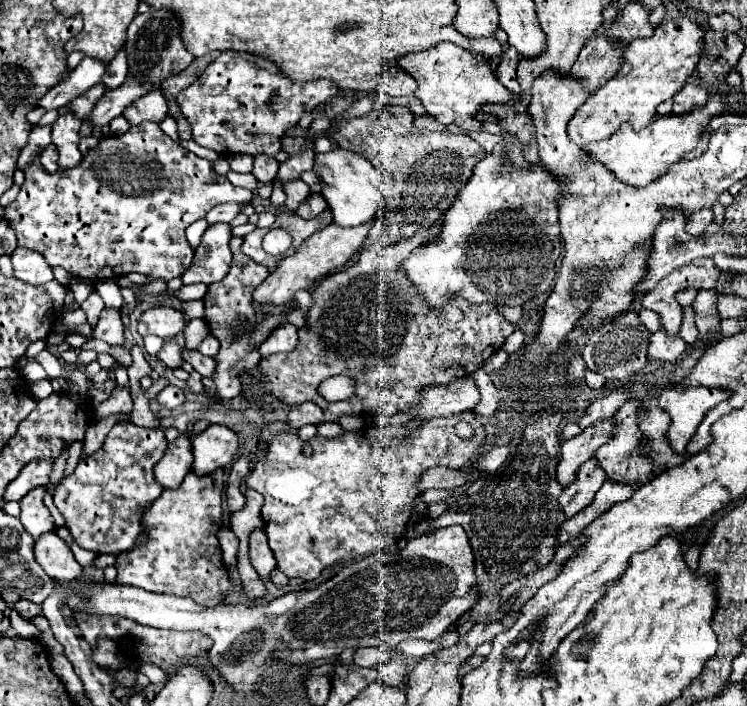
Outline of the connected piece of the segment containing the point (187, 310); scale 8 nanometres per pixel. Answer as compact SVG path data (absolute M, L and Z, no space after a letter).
M201 300L184 302L184 314L188 318L204 318L204 302Z

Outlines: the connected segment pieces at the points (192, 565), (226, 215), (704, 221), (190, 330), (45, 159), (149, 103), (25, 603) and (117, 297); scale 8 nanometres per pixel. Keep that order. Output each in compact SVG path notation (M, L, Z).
M218 470L210 478L194 478L186 474L178 490L164 490L158 500L142 514L144 542L116 556L120 584L136 586L154 594L188 596L200 606L216 606L224 602L234 582L222 560L218 530L224 526L222 492L225 472Z
M222 204L222 206L216 206L208 216L208 226L210 224L218 224L218 222L224 222L224 224L230 224L234 220L234 216L238 214L240 210L240 204Z
M700 210L698 214L690 214L690 218L686 218L686 230L694 236L704 236L704 230L712 222L712 218L712 210Z
M191 319L183 330L185 347L189 350L197 350L202 340L210 333L207 322L203 319Z
M53 143L48 144L40 153L40 163L48 172L58 170L58 148Z
M154 88L150 94L146 94L146 98L140 98L134 106L124 110L124 118L132 126L138 126L146 120L160 124L166 118L166 114L168 114L168 102L160 88Z
M20 600L14 608L16 608L16 612L18 612L22 618L28 618L28 620L34 620L36 616L42 614L40 604L34 604L34 602L30 602L30 600Z
M100 280L100 282L96 282L96 292L104 298L106 308L122 308L122 295L116 280Z

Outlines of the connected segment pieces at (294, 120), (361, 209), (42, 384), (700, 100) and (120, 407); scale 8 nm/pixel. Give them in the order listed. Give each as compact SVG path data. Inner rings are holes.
M226 50L194 84L178 94L178 106L192 126L192 140L196 144L220 154L276 156L282 150L280 138L286 130L298 124L304 112L316 110L336 92L338 86L328 78L296 82L286 78L280 66L266 56Z
M336 148L326 154L316 154L314 168L316 176L322 184L322 196L326 198L334 224L340 226L360 226L366 222L374 222L378 218L380 206L382 206L382 178L378 174L378 168L364 156Z
M42 379L29 384L28 392L37 400L41 400L47 398L53 392L53 388L50 380Z
M684 84L682 90L678 94L674 94L674 108L672 112L674 114L684 114L686 110L692 110L694 106L698 104L704 104L708 100L708 90L702 88L702 86L696 86L696 84Z
M116 386L110 394L110 400L106 404L100 404L96 408L98 418L106 418L116 412L132 412L132 396L130 396L130 386Z

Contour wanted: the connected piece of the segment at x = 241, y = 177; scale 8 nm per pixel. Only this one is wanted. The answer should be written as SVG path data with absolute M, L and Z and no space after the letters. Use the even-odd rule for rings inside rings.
M228 172L228 180L230 180L234 186L242 186L242 188L248 188L248 190L256 190L256 188L260 186L252 174L236 174L236 172Z

